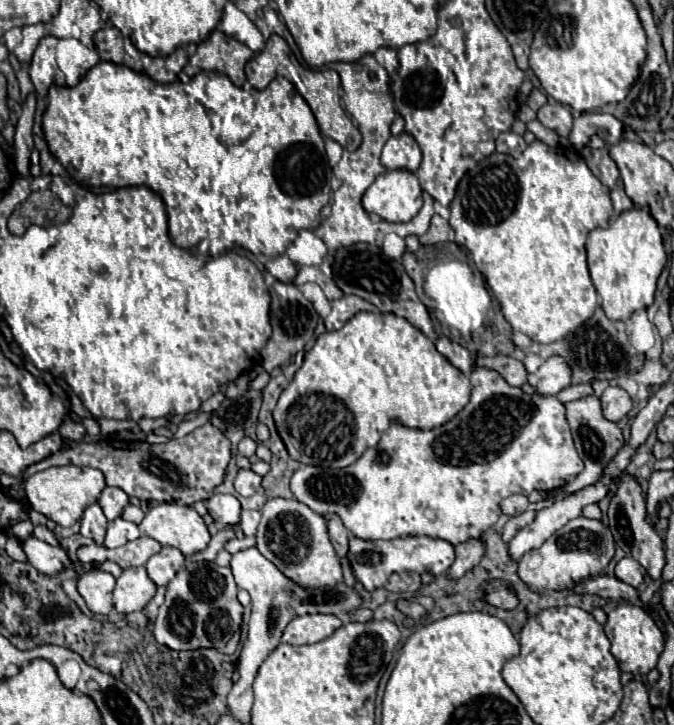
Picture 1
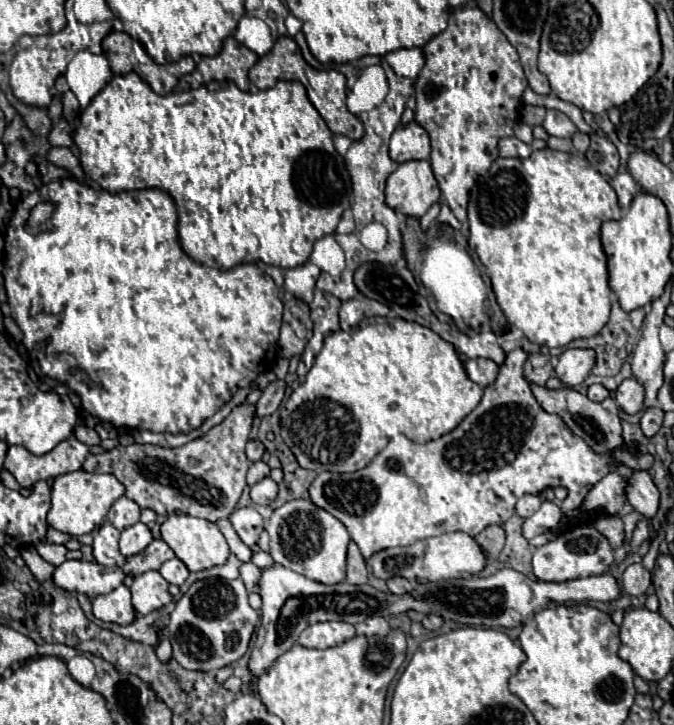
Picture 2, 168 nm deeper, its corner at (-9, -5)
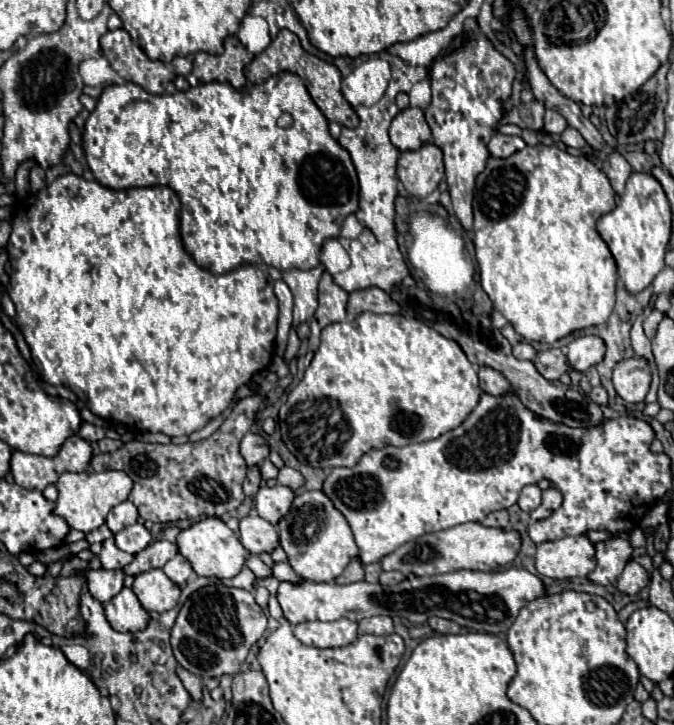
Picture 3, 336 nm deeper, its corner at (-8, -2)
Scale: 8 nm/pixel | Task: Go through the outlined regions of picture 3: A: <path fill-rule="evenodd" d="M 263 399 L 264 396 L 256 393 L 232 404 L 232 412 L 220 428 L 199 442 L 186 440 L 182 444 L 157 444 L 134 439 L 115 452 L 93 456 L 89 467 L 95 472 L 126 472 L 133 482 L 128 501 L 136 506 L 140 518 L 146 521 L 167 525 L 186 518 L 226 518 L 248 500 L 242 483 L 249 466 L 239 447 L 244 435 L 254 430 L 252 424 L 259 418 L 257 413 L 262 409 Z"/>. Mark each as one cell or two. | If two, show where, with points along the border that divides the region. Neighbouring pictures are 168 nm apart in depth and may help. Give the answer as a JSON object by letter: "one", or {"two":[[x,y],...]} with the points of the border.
{"A":"one"}

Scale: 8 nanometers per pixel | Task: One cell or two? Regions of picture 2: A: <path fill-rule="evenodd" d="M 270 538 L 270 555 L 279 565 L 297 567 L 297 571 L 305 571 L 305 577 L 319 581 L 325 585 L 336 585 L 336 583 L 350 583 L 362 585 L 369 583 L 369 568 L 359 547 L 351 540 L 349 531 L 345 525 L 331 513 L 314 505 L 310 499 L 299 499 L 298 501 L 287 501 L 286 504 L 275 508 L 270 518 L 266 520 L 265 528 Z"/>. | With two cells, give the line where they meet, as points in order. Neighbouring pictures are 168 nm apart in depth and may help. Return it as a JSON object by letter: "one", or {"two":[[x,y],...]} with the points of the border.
{"A":{"two":[[351,540],[347,545],[345,557],[345,581]]}}

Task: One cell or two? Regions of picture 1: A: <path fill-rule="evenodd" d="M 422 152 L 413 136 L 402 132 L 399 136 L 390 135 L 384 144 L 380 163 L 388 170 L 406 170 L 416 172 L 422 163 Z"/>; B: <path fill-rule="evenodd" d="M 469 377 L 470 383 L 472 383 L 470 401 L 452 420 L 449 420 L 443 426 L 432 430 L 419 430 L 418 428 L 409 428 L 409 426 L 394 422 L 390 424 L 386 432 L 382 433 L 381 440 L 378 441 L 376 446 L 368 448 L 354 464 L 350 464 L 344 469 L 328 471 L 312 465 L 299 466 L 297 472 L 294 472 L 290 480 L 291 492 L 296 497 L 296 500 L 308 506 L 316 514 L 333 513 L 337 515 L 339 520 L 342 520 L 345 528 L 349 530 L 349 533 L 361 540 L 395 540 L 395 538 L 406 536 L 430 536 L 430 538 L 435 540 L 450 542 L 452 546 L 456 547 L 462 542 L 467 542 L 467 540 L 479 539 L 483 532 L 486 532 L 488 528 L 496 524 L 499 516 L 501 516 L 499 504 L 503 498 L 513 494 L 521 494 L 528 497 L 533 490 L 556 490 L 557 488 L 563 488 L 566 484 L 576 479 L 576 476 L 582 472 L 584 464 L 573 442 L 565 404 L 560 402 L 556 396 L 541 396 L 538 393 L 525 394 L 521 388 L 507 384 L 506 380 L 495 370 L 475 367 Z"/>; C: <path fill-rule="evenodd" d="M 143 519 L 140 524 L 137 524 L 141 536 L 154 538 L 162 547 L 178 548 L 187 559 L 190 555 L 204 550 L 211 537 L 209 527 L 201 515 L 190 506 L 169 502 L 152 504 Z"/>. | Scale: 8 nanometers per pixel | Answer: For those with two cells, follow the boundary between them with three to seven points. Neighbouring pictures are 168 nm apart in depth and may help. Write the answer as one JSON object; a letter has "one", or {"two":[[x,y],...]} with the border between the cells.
{"A":"one","B":"one","C":"one"}

